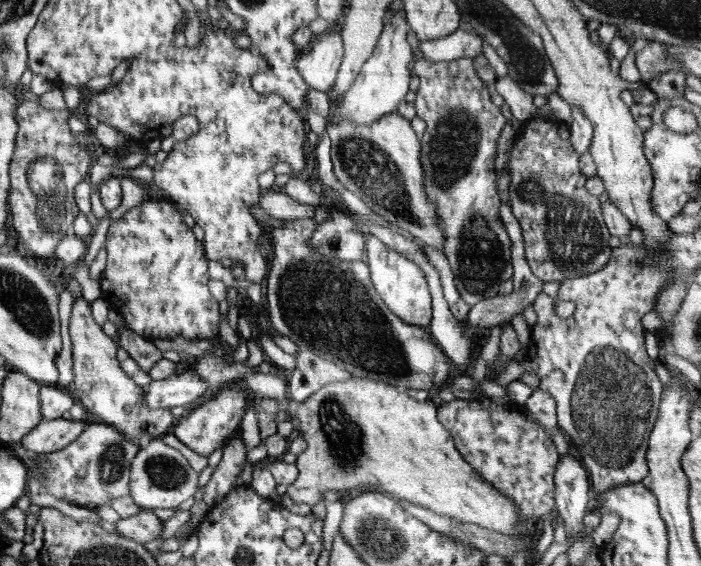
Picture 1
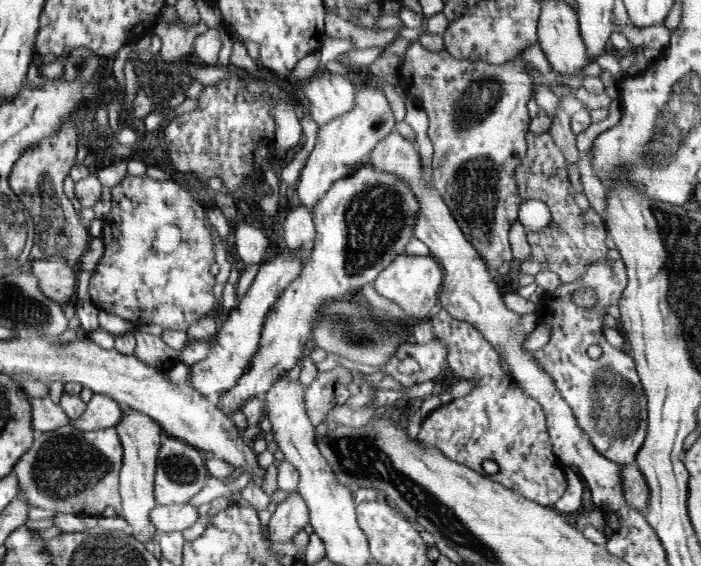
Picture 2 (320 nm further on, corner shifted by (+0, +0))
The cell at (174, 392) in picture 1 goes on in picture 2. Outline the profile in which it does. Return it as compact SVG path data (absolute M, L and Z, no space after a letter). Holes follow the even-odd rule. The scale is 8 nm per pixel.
M291 252L278 253L267 263L260 264L250 288L237 302L235 309L229 312L228 319L220 328L220 332L211 340L212 349L206 355L206 359L200 360L189 368L194 390L214 398L223 390L228 391L238 383L257 350L269 309L274 306L275 300L284 292L284 289L300 274L303 264L303 258Z

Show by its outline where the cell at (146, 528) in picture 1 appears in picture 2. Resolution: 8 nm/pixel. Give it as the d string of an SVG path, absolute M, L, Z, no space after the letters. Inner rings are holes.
M191 503L156 505L151 512L152 524L160 532L182 531L199 518L198 509Z

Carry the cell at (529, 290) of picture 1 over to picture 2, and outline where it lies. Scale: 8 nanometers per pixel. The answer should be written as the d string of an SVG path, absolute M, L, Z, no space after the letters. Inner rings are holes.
M411 339L400 345L394 358L378 371L398 381L402 386L416 386L432 381L446 368L448 348L442 341L432 339L427 344L417 344Z

